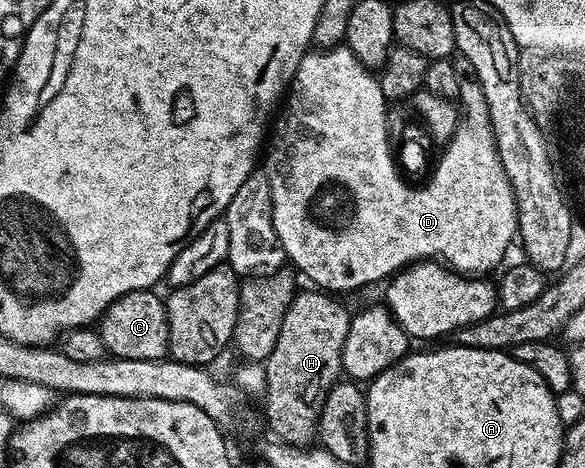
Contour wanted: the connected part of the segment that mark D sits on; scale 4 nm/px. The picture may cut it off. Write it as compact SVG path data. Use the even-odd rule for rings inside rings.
M346 45L308 50L297 65L285 102L274 116L265 143L265 170L269 177L269 193L273 197L275 241L286 262L302 278L304 275L311 282L308 284L328 293L355 291L358 287L371 285L371 275L367 271L369 261L375 259L375 255L371 255L371 239L387 239L387 247L403 243L403 259L408 259L411 264L416 261L438 261L468 277L486 276L486 271L493 270L506 257L511 242L515 243L517 239L518 205L515 203L509 177L499 160L481 85L474 81L464 82L461 87L462 99L462 118L458 120L455 135L442 148L443 156L439 164L434 164L429 175L431 180L424 187L410 187L411 183L397 166L387 135L386 113L389 100L382 95L380 80L364 67L362 61ZM323 179L343 179L343 183L351 183L351 187L355 187L350 198L353 200L355 216L359 219L359 235L347 235L347 239L355 239L355 247L351 247L351 251L361 253L363 273L355 272L355 255L347 255L347 259L339 255L347 243L335 243L335 251L327 251L327 231L319 230L319 227L313 227L307 222L307 195L311 195L311 191L315 191Z

